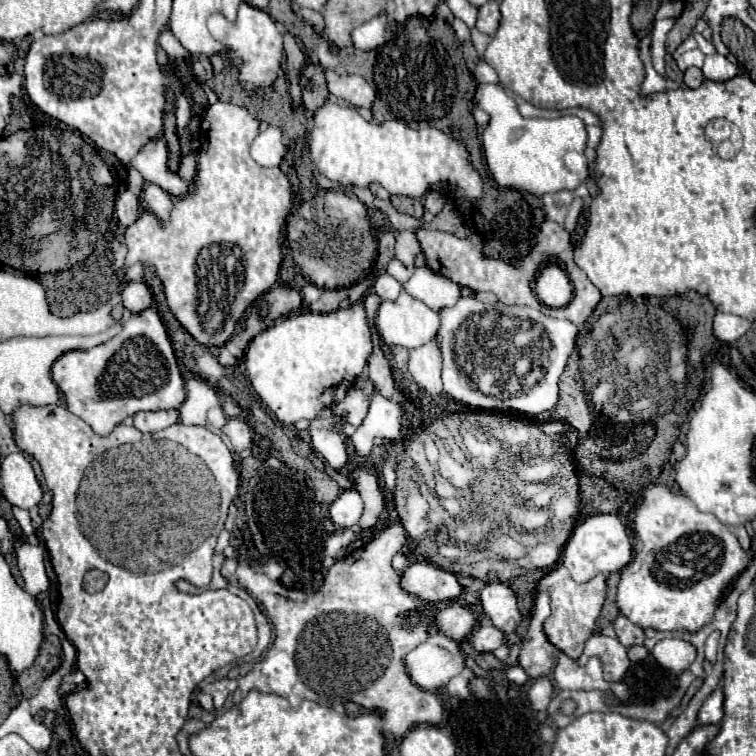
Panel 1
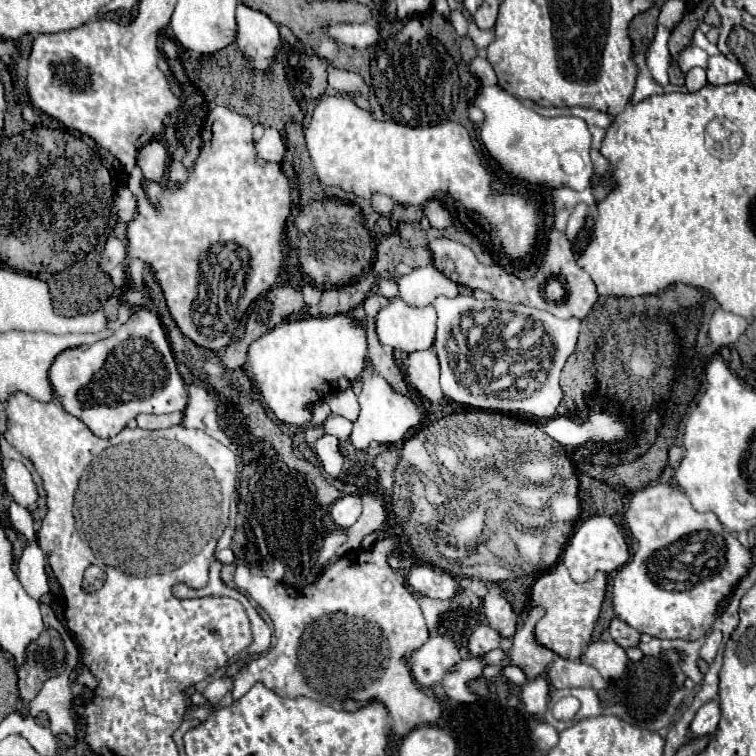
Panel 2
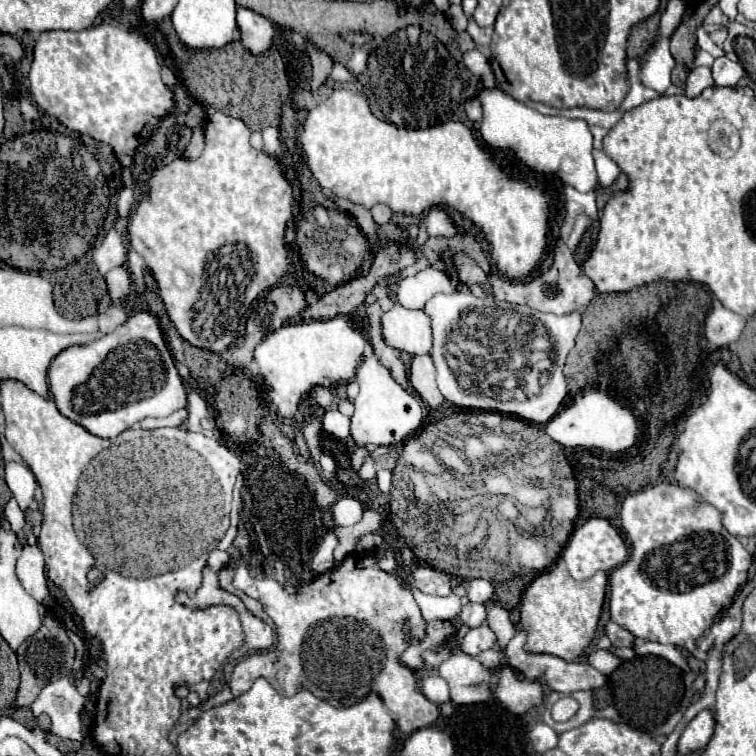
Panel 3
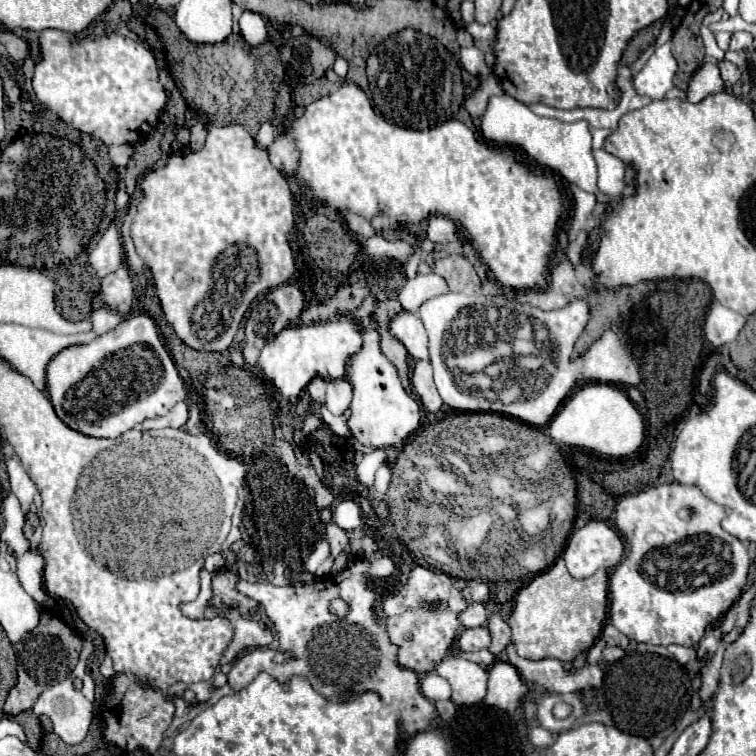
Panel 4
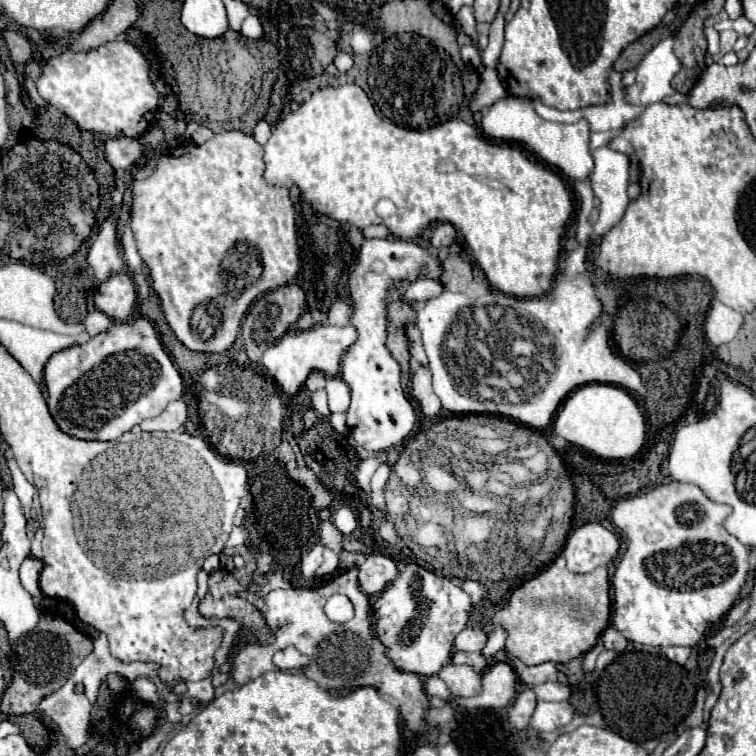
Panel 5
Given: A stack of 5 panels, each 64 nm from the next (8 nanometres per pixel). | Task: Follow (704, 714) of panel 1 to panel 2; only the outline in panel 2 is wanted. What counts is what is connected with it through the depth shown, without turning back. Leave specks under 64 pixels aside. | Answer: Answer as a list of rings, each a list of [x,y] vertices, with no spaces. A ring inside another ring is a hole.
[[[708,702],[704,704],[692,724],[690,724],[690,738],[702,738],[702,736],[710,736],[716,732],[716,726],[718,726],[718,720],[720,720],[720,706],[718,702]]]

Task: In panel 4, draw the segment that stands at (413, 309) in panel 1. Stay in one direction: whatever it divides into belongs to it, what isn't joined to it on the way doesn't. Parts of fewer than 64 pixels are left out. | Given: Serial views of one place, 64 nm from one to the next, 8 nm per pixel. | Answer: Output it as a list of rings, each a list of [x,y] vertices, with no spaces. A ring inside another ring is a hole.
[[[400,312],[390,322],[390,332],[406,346],[408,354],[416,360],[428,360],[428,336],[420,318],[412,312]]]

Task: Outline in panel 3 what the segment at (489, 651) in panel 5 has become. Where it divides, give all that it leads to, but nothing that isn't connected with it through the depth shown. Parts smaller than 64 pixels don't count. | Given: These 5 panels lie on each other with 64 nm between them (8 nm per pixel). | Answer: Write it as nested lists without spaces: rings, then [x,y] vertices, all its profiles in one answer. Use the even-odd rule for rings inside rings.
[[[494,604],[494,606],[488,608],[488,618],[486,620],[488,620],[490,630],[496,634],[496,648],[504,650],[506,644],[510,642],[510,638],[516,634],[516,628],[514,628],[508,612],[502,606]]]

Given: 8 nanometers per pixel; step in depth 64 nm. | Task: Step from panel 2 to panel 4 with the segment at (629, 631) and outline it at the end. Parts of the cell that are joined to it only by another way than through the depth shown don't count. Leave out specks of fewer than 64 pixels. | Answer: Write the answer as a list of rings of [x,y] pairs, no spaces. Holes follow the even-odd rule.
[[[608,624],[608,626],[602,630],[602,638],[606,640],[608,646],[618,646],[618,648],[622,648],[622,650],[626,650],[628,644],[630,644],[630,640],[628,640],[620,630],[616,630],[612,624]]]

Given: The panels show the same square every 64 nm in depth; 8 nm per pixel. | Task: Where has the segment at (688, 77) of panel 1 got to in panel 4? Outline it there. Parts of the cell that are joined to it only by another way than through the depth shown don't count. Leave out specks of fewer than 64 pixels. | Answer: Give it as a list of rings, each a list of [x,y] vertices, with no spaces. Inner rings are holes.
[[[702,64],[702,68],[692,76],[690,86],[688,86],[688,102],[698,104],[706,96],[712,96],[716,92],[724,92],[724,80],[720,76],[718,64]]]

